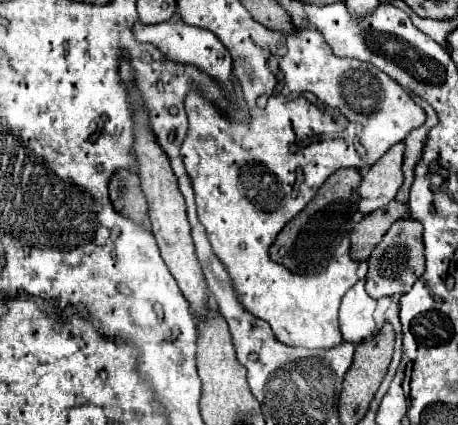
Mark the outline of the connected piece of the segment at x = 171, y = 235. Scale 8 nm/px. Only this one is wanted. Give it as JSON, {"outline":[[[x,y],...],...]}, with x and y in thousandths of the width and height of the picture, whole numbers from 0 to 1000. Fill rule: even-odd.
{"outline":[[[297,254],[293,287],[301,296],[301,325],[297,325],[301,400],[306,400],[310,447],[314,447],[314,461],[323,471],[323,504],[328,504],[328,522],[332,522],[332,551],[345,569],[349,598],[354,598],[371,645],[380,649],[397,696],[415,715],[419,739],[432,753],[450,753],[454,711],[459,711],[454,706],[454,678],[450,678],[450,654],[441,645],[437,616],[424,598],[424,569],[419,569],[419,555],[415,555],[415,527],[410,527],[410,513],[406,513],[402,466],[389,447],[389,428],[384,428],[380,405],[371,400],[367,372],[354,362],[354,348],[345,344],[345,334],[336,334],[336,320],[328,315],[328,306],[319,296],[319,264],[310,254]]]}

